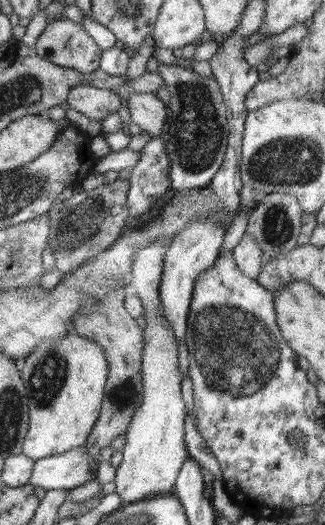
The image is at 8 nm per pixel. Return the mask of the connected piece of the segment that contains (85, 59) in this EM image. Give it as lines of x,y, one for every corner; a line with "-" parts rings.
68,18
47,25
39,35
35,51
56,66
91,75
99,68
102,50
85,28

